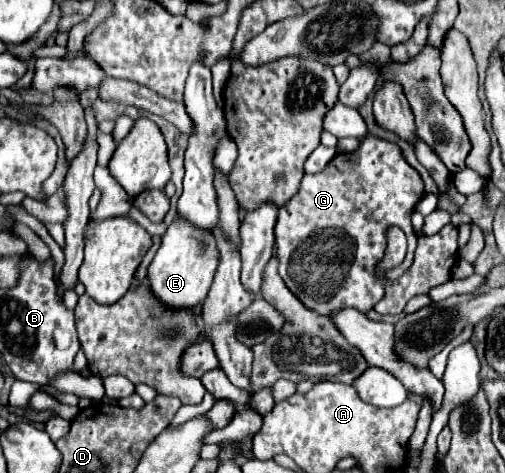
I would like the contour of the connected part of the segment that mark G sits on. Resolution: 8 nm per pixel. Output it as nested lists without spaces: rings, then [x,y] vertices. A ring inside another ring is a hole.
[[[374,136],[362,138],[362,144],[356,152],[338,154],[320,174],[306,174],[302,178],[298,194],[278,210],[276,222],[276,256],[280,260],[278,274],[298,300],[302,300],[306,308],[318,312],[320,316],[332,316],[332,312],[338,312],[340,308],[356,308],[366,314],[384,296],[384,280],[400,278],[412,264],[418,238],[410,224],[410,216],[422,196],[424,196],[422,178],[404,160],[396,144]],[[390,226],[398,226],[408,236],[408,254],[402,264],[386,270],[384,278],[380,278],[376,274],[376,266],[384,258],[386,230]]]

